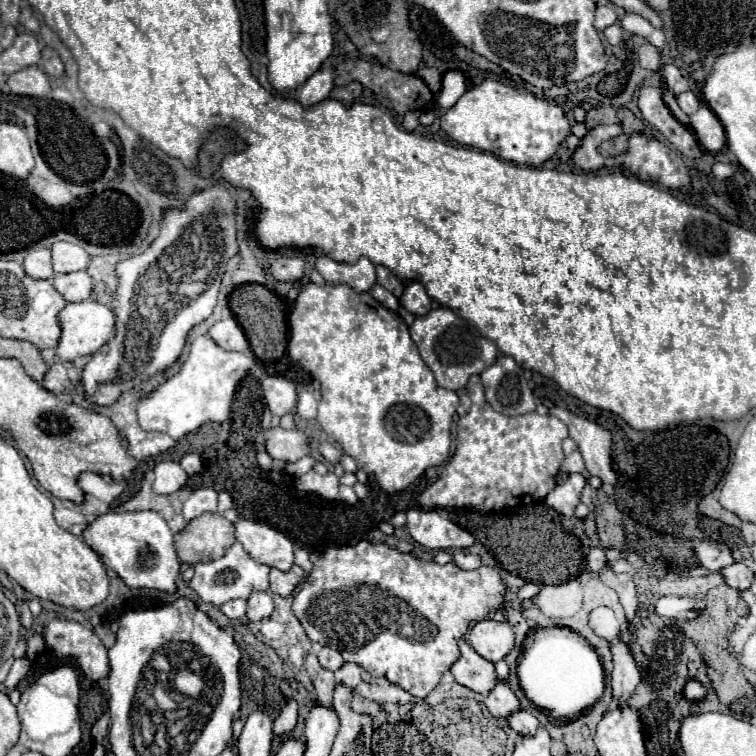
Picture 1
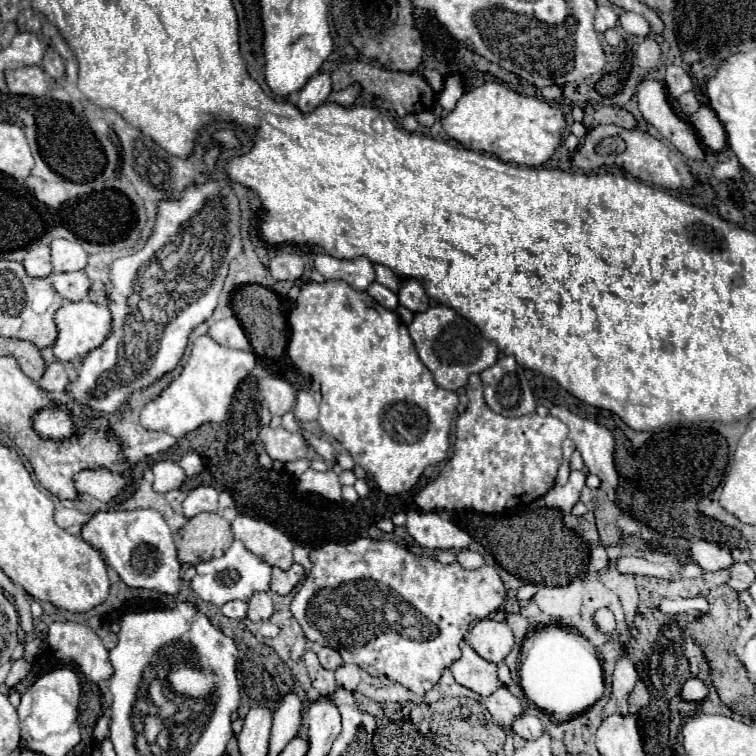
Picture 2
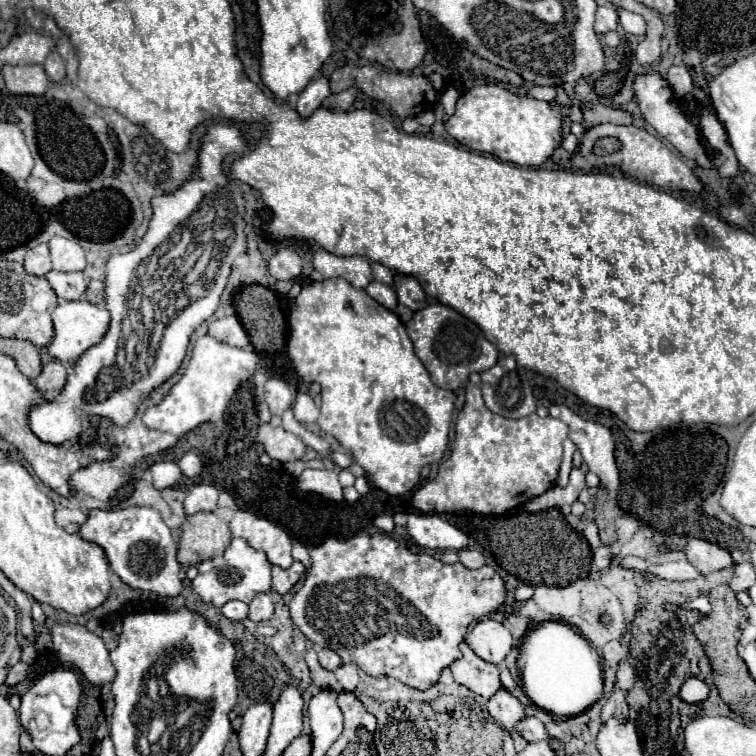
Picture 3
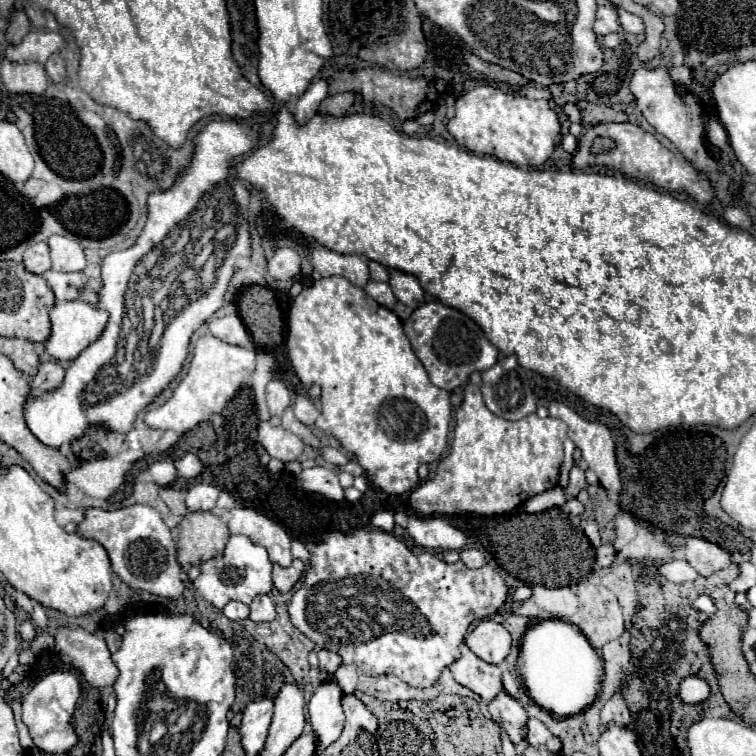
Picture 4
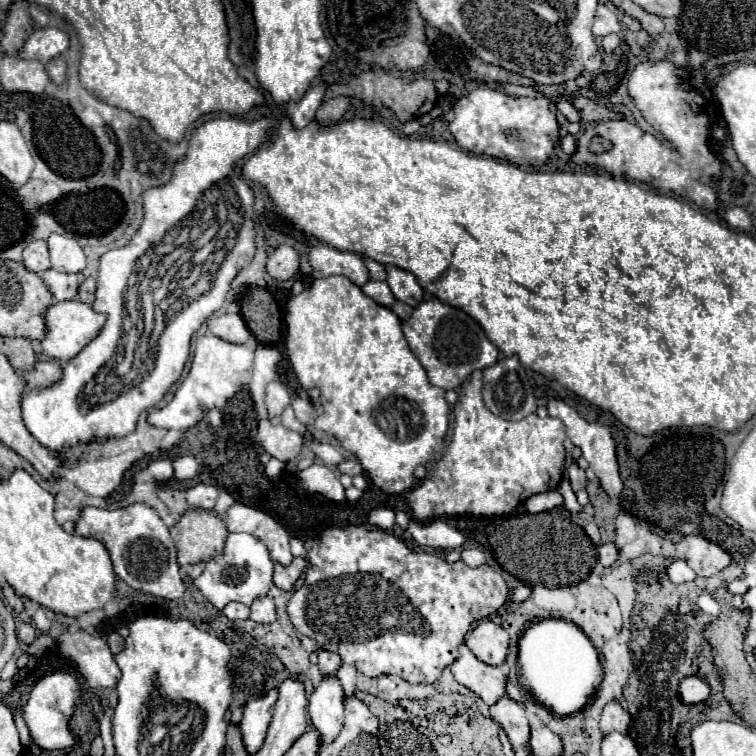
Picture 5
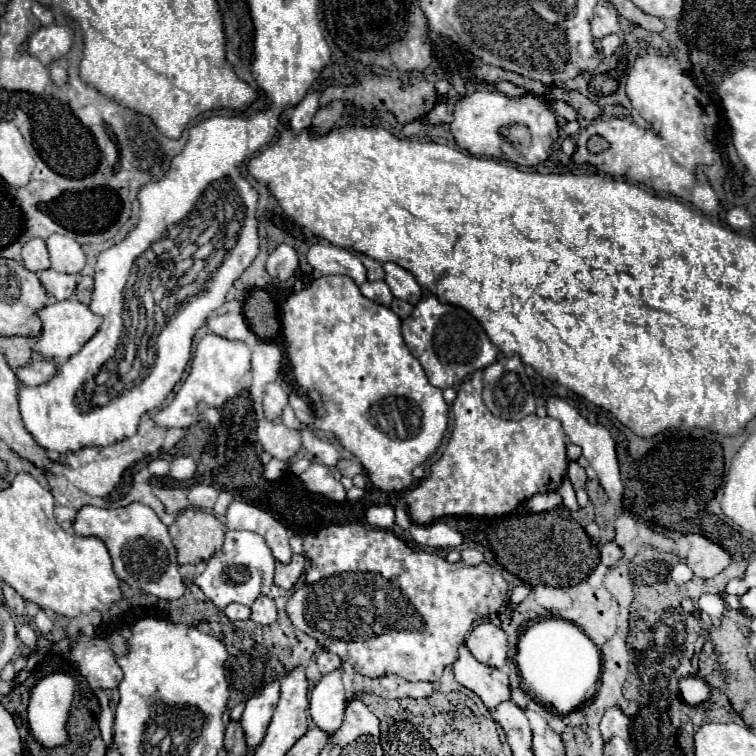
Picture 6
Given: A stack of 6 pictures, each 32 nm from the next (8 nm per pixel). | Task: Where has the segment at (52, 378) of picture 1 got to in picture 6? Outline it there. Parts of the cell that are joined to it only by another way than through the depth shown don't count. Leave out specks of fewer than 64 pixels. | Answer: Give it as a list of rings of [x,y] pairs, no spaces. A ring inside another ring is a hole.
[[[34,358],[28,366],[18,368],[16,376],[24,386],[36,386],[36,384],[46,384],[56,374],[56,368],[58,368],[56,362]]]

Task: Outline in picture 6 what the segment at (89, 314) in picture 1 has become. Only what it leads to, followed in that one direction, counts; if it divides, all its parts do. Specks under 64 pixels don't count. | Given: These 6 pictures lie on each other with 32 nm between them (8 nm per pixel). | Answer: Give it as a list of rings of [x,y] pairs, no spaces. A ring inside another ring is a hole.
[[[76,298],[64,302],[50,302],[38,312],[38,316],[42,320],[42,336],[34,338],[34,346],[44,358],[54,358],[58,362],[64,362],[74,356],[96,334],[102,324],[100,316],[96,316],[86,304],[78,302]]]

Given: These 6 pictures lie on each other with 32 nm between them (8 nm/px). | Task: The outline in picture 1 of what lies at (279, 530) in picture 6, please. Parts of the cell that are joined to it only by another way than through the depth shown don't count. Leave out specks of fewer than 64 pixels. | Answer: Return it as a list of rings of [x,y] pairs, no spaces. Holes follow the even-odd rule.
[[[236,520],[236,540],[260,564],[288,572],[294,564],[294,542],[262,522]]]

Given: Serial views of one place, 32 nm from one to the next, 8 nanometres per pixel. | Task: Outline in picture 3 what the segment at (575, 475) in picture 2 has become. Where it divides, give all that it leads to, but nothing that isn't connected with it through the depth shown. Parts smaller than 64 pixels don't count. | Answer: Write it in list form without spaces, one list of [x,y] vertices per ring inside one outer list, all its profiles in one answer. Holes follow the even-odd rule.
[[[572,468],[570,482],[564,488],[560,488],[560,486],[550,488],[542,496],[532,498],[526,504],[526,508],[528,508],[528,512],[538,512],[538,510],[544,510],[544,508],[568,508],[568,506],[572,506],[572,502],[578,500],[578,494],[584,486],[586,486],[584,472],[580,468]]]

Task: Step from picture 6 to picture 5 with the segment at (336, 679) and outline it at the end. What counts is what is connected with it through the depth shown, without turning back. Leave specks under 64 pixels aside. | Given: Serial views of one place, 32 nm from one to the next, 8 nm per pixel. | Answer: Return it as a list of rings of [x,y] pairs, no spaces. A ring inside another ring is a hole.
[[[330,674],[324,676],[322,682],[316,686],[316,690],[310,696],[308,714],[312,720],[312,726],[320,732],[322,744],[330,744],[344,724],[344,690],[340,680]]]

